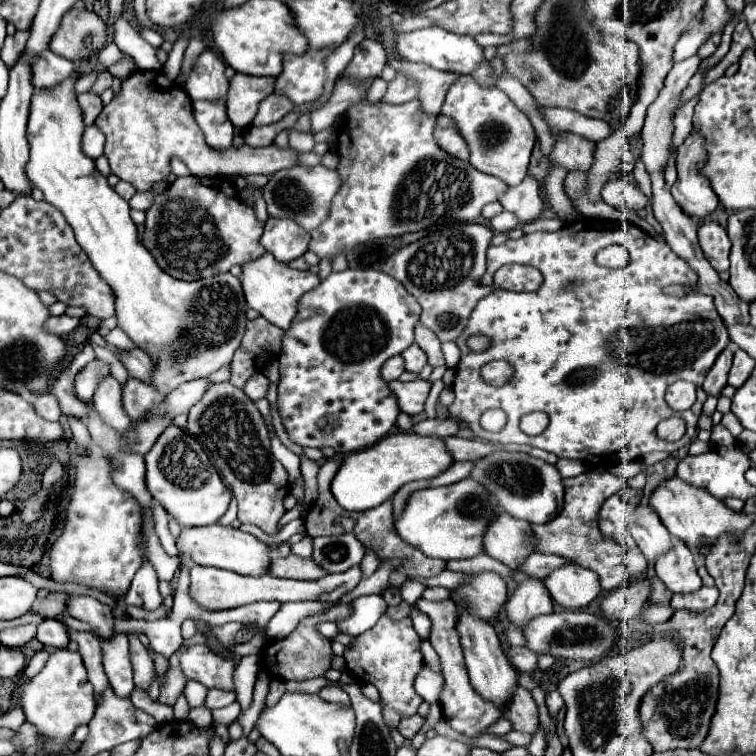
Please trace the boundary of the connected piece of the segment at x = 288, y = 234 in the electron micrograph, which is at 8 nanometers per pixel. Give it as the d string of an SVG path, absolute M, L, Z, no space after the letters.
M268 218L264 226L264 234L260 238L260 244L270 252L278 262L288 264L290 260L284 258L300 258L310 244L310 234L302 232L294 220L274 220Z

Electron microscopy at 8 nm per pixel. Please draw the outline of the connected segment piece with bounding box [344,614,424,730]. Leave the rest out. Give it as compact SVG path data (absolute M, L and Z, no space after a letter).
M384 614L378 620L378 624L374 628L370 628L370 632L360 634L356 638L354 646L346 648L346 652L344 652L346 668L352 674L362 676L362 682L368 682L378 688L378 692L382 696L382 718L384 718L384 724L388 730L396 728L402 722L402 718L414 716L418 706L422 704L422 698L416 694L416 690L412 686L418 670L424 664L418 640L420 640L420 636L416 634L410 618L392 622Z

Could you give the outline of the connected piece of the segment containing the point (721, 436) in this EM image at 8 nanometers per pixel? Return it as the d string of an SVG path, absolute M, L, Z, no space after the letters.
M718 424L712 430L712 444L714 446L734 446L736 444L736 438L730 436L730 432Z

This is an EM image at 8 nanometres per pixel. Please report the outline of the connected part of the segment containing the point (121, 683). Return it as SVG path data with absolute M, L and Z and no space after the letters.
M116 634L112 640L102 642L104 650L104 670L110 680L112 690L120 698L130 698L134 690L132 680L132 664L130 664L130 650L128 650L128 636Z

